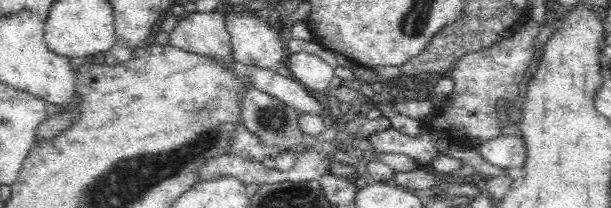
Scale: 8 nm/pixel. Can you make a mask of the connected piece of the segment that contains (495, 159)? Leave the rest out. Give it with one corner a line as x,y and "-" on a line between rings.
502,134
476,147
480,157
492,166
500,168
522,168
525,156
525,142
517,134

